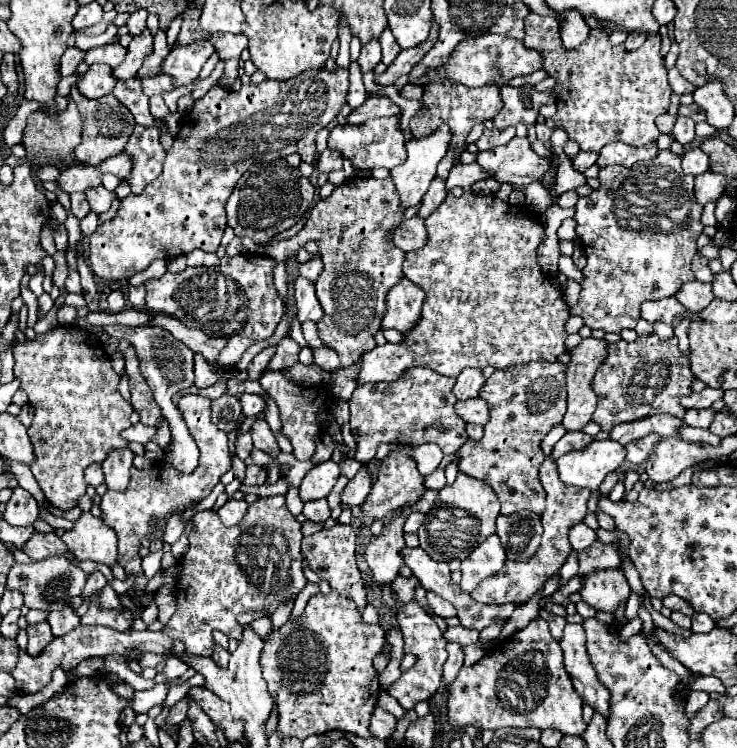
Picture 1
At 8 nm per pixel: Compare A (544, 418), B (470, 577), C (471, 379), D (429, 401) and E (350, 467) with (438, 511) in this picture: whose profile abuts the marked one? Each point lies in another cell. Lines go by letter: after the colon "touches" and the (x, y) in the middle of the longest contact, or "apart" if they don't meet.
A: touches (487, 484)
B: touches (478, 546)
C: apart
D: apart
E: apart

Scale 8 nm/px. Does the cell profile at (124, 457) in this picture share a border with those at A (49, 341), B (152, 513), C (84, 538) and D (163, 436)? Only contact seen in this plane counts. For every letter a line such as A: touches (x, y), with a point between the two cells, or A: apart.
A: touches (110, 452)
B: touches (128, 484)
C: apart
D: apart

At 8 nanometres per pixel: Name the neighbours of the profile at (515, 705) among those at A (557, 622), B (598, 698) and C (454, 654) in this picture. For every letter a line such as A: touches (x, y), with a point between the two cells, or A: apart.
A: touches (549, 628)
B: touches (569, 674)
C: touches (456, 676)

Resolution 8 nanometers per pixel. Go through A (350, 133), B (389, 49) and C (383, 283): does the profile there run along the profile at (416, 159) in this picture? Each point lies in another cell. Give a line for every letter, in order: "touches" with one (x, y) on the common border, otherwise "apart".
A: touches (405, 159)
B: apart
C: touches (397, 194)

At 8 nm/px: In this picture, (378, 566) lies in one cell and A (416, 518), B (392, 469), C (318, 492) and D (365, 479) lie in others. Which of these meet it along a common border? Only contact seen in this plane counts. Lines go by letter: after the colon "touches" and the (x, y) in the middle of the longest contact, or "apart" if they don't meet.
A: touches (404, 522)
B: touches (396, 514)
C: apart
D: apart

